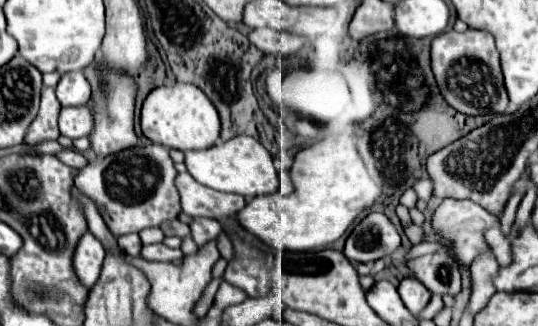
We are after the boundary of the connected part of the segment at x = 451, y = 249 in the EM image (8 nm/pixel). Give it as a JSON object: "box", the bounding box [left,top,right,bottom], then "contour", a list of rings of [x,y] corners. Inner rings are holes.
{"box":[432,199,498,269],"contour":[[[444,199],[442,205],[432,215],[432,229],[444,241],[444,251],[462,267],[470,269],[472,261],[490,251],[490,245],[484,239],[486,229],[498,225],[498,217],[492,217],[484,207],[474,201],[458,201],[458,199]]]}

